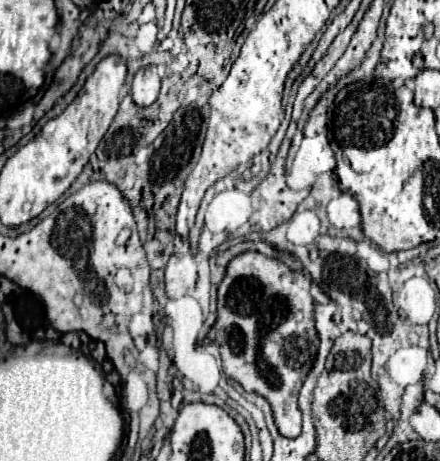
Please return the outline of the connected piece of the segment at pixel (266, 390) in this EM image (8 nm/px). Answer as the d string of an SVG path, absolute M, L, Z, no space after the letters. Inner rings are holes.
M244 251L236 255L218 287L218 319L214 323L216 343L220 347L224 373L228 379L238 381L244 391L262 393L270 401L274 421L284 437L298 437L302 431L302 415L298 409L298 389L310 371L318 353L318 333L314 327L314 301L310 295L310 279L302 273L294 273L278 259L270 259L262 253Z

